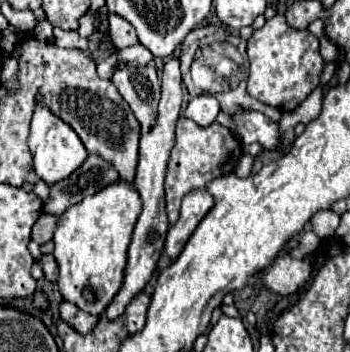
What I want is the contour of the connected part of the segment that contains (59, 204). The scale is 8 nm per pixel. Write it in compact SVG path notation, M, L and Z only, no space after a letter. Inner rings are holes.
M92 152L70 178L50 186L50 200L44 204L44 212L62 216L72 204L78 204L80 200L84 200L84 196L92 196L100 192L100 188L106 188L116 180L116 168L112 168L112 164L104 162L102 156L96 156Z

